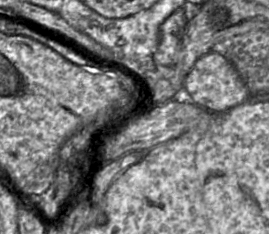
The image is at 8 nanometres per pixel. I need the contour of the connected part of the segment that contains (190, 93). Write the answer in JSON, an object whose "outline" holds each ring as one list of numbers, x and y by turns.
{"outline":[[210,51,196,61,186,76,181,96,210,112,223,113,245,102,250,94,232,63,221,54]]}

